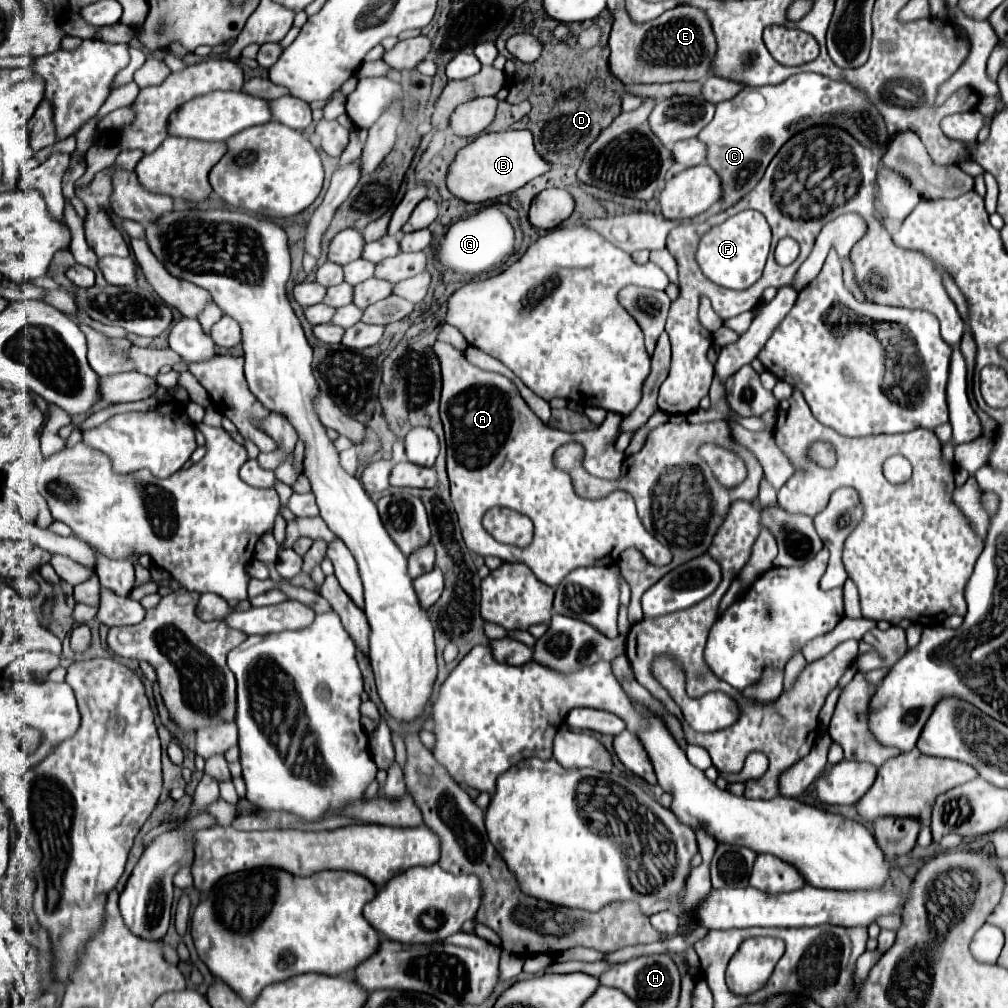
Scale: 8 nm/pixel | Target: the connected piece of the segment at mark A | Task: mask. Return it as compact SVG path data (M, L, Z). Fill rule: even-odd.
M436 342L434 352L440 358L442 364L442 400L440 400L440 418L446 432L446 444L448 444L448 478L450 478L450 490L452 490L452 502L458 512L460 528L466 546L470 552L488 558L498 556L504 562L520 562L526 564L538 580L544 584L556 588L560 580L580 566L592 566L592 564L610 564L616 562L618 556L626 548L636 548L652 564L668 564L672 560L672 552L668 546L664 546L658 538L654 538L646 528L642 526L634 498L624 490L614 490L606 498L588 500L574 492L572 476L554 464L554 453L559 444L578 442L584 448L583 467L592 476L604 478L604 480L618 480L620 466L624 460L624 452L616 450L616 438L619 434L619 426L622 416L615 412L608 412L604 422L598 427L574 432L562 432L542 422L524 402L514 382L510 382L506 376L480 370L472 366L464 352L458 352L456 348L450 348L446 342ZM492 506L504 506L510 510L516 510L524 516L528 516L534 522L534 538L526 548L516 548L512 544L496 542L484 528L482 528L482 514Z

